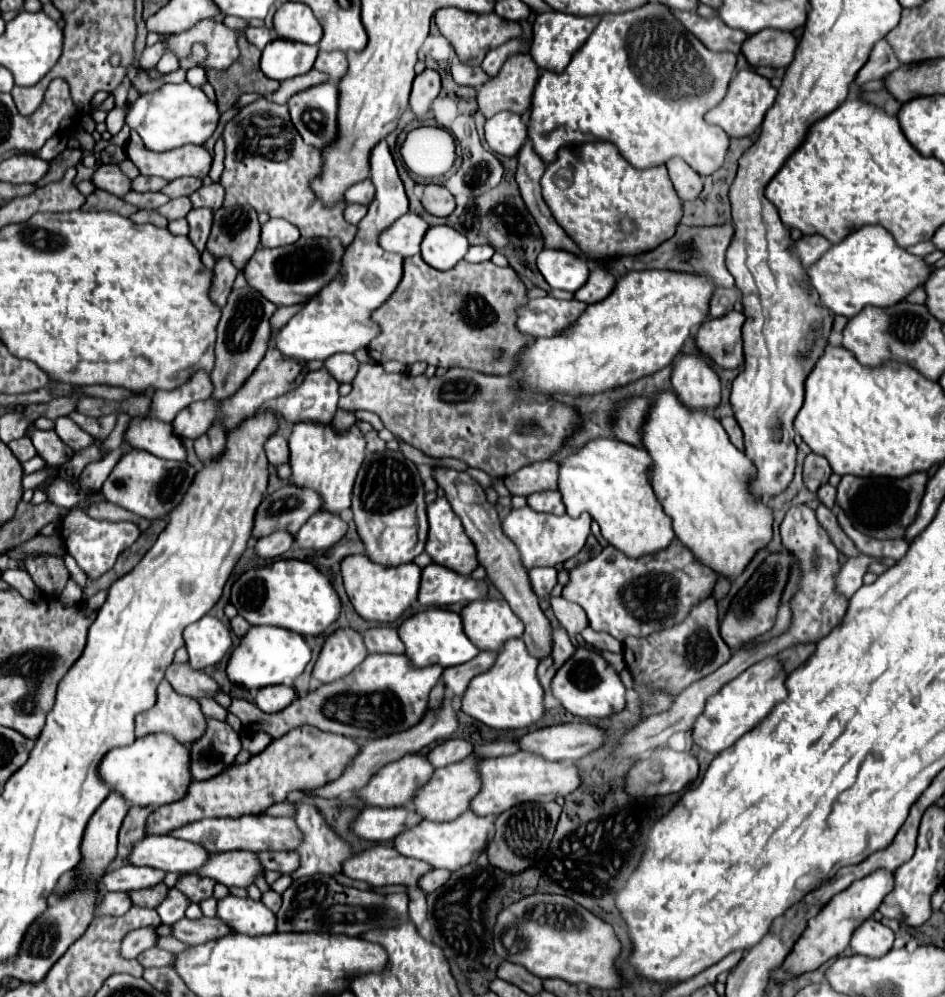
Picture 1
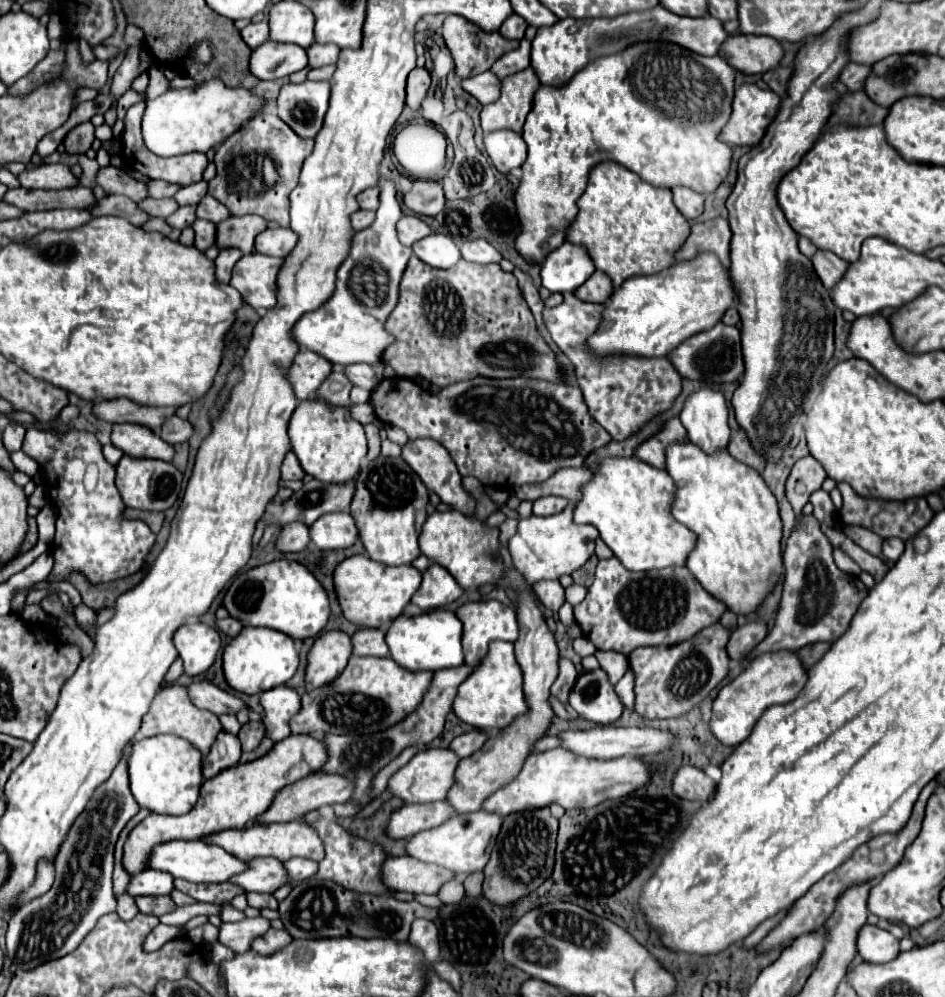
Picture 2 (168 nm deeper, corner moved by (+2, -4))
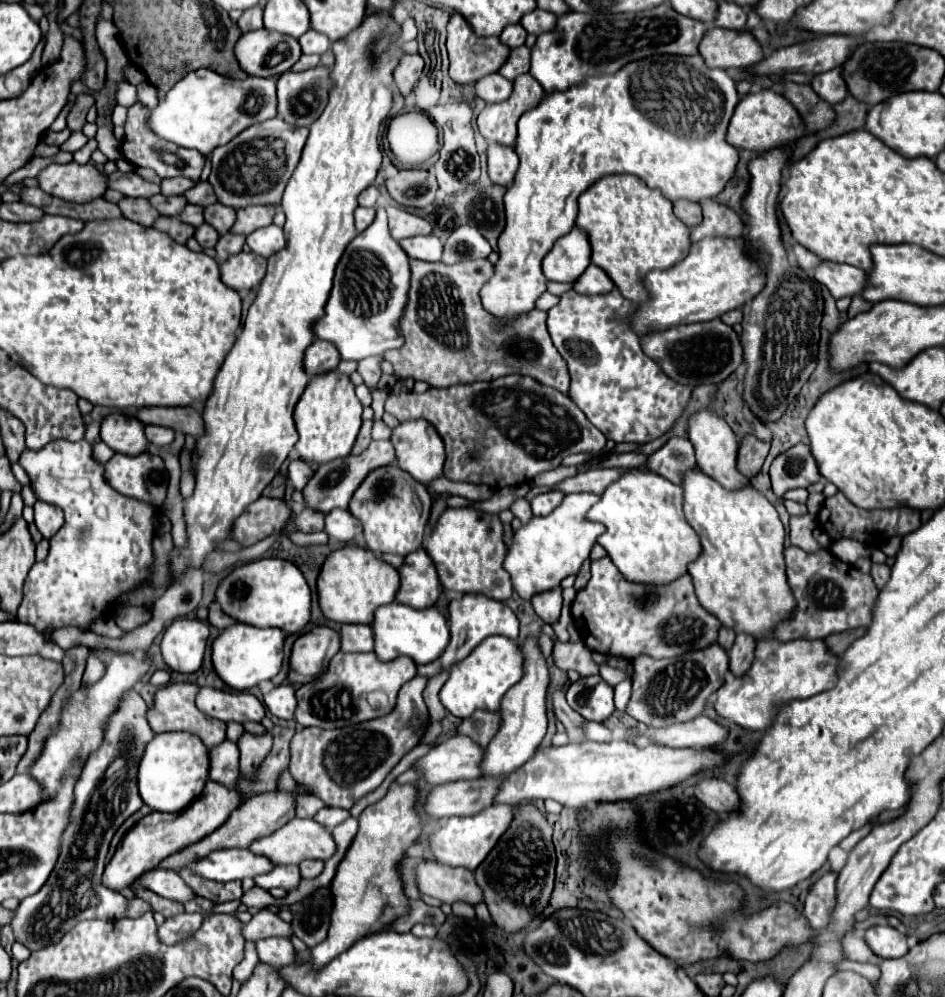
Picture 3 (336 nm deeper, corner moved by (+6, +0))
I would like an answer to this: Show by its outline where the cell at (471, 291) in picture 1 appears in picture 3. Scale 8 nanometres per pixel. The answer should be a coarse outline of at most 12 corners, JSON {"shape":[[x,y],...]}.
{"shape":[[410,260],[394,376],[434,388],[528,374],[568,394],[532,310],[504,330],[494,266]]}

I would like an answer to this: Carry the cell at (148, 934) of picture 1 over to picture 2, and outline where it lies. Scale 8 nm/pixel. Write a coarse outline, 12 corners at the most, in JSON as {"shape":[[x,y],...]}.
{"shape":[[158,924],[144,940],[144,952],[156,952],[176,938],[178,926]]}

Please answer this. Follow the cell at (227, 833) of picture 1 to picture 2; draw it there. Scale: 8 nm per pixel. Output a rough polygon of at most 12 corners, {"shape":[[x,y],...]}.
{"shape":[[302,820],[254,822],[202,840],[240,860],[320,862],[324,846]]}

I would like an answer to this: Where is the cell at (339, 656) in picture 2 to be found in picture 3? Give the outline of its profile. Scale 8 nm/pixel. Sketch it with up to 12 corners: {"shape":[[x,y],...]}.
{"shape":[[320,626],[292,646],[288,680],[308,684],[340,650],[340,634]]}

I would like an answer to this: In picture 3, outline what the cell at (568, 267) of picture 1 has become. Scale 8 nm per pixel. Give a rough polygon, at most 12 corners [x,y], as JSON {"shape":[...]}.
{"shape":[[578,226],[542,260],[548,280],[576,282],[590,264]]}

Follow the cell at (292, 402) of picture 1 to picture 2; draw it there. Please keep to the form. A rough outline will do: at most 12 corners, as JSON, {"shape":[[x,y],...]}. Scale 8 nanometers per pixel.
{"shape":[[332,372],[312,400],[328,406],[348,406],[352,382]]}

